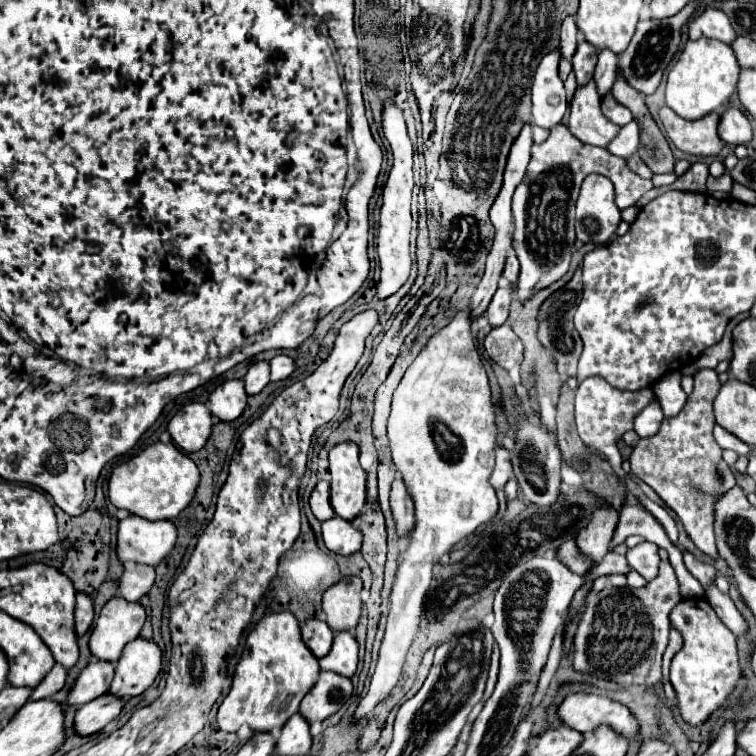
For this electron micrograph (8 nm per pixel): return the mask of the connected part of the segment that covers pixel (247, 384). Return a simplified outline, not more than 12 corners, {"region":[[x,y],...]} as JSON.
{"region":[[268,361],[252,363],[242,381],[248,395],[268,385]]}

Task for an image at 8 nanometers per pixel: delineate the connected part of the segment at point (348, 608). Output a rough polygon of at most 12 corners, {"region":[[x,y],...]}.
{"region":[[358,577],[342,579],[322,597],[334,633],[354,631],[360,619]]}

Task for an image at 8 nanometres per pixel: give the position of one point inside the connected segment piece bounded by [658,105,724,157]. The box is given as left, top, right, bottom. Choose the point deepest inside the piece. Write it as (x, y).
(700, 137)

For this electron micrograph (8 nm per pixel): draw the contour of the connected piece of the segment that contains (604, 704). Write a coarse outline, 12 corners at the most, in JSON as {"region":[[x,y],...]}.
{"region":[[566,695],[558,719],[582,735],[610,725],[628,739],[636,719],[604,695]]}

